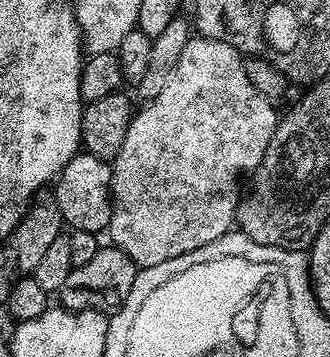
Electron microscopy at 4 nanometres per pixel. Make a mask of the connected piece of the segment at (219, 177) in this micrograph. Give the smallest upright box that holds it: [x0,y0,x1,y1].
[107,35,279,269]

